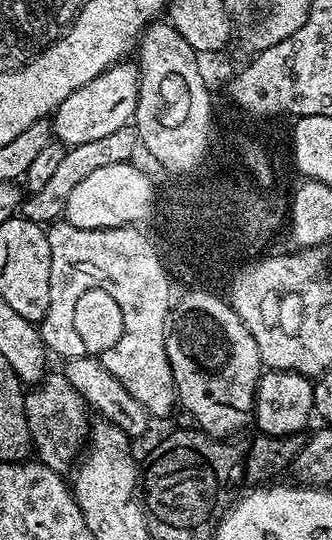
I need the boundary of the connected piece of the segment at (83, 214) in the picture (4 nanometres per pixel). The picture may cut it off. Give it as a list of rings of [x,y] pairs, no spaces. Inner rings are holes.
[[[132,162],[102,166],[99,170],[94,170],[67,197],[63,213],[64,223],[79,226],[79,230],[145,226],[153,216],[153,184],[148,175],[148,171]]]

